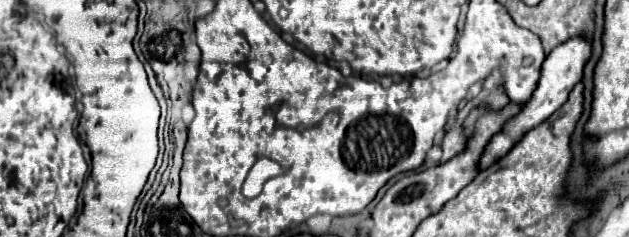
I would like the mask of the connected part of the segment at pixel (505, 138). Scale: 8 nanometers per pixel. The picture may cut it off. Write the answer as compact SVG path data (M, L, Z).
M574 37L570 41L566 41L564 45L558 45L542 63L542 71L540 71L540 79L538 79L538 85L532 93L532 97L522 105L522 111L516 113L514 117L510 117L506 121L506 125L502 127L502 131L498 131L490 143L486 145L484 149L484 155L478 163L478 169L484 171L488 167L492 167L494 163L498 163L530 129L534 129L536 125L540 125L542 121L546 121L556 109L560 109L560 105L568 99L568 93L572 91L572 87L582 79L582 69L584 69L584 63L588 61L590 57L590 43L582 37Z

